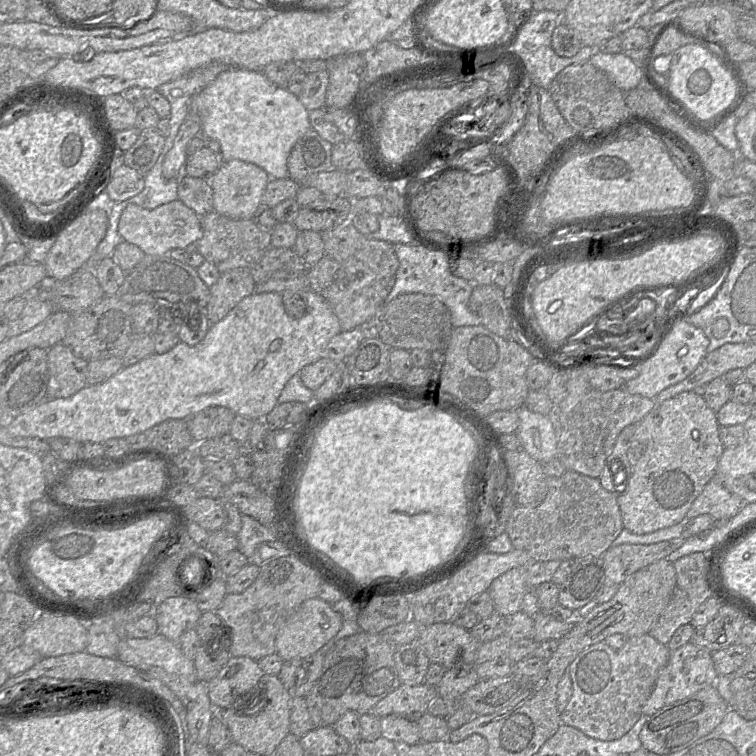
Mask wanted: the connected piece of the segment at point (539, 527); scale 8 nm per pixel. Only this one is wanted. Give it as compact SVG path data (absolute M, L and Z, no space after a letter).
M566 470L560 477L547 477L542 499L514 508L506 533L513 548L528 552L533 562L602 557L624 528L617 496L605 490L599 478Z

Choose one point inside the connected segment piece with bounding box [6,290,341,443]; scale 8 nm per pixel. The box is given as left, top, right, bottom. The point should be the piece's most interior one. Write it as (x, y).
(244, 361)

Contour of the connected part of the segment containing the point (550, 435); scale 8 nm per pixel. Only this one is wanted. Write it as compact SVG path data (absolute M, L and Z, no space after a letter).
M526 407L517 410L519 426L515 431L521 449L540 463L556 457L556 433L548 415L534 413Z

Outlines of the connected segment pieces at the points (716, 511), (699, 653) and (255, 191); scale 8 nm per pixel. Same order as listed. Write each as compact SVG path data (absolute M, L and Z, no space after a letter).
M715 474L693 501L685 517L679 522L686 524L700 514L711 515L716 522L724 521L736 515L744 505L742 498L727 490Z
M691 642L670 652L667 667L671 675L671 686L666 694L665 704L713 687L718 678L712 652Z
M240 159L221 162L210 180L213 189L213 209L233 219L252 219L260 206L262 195L269 180L269 174L256 164Z

